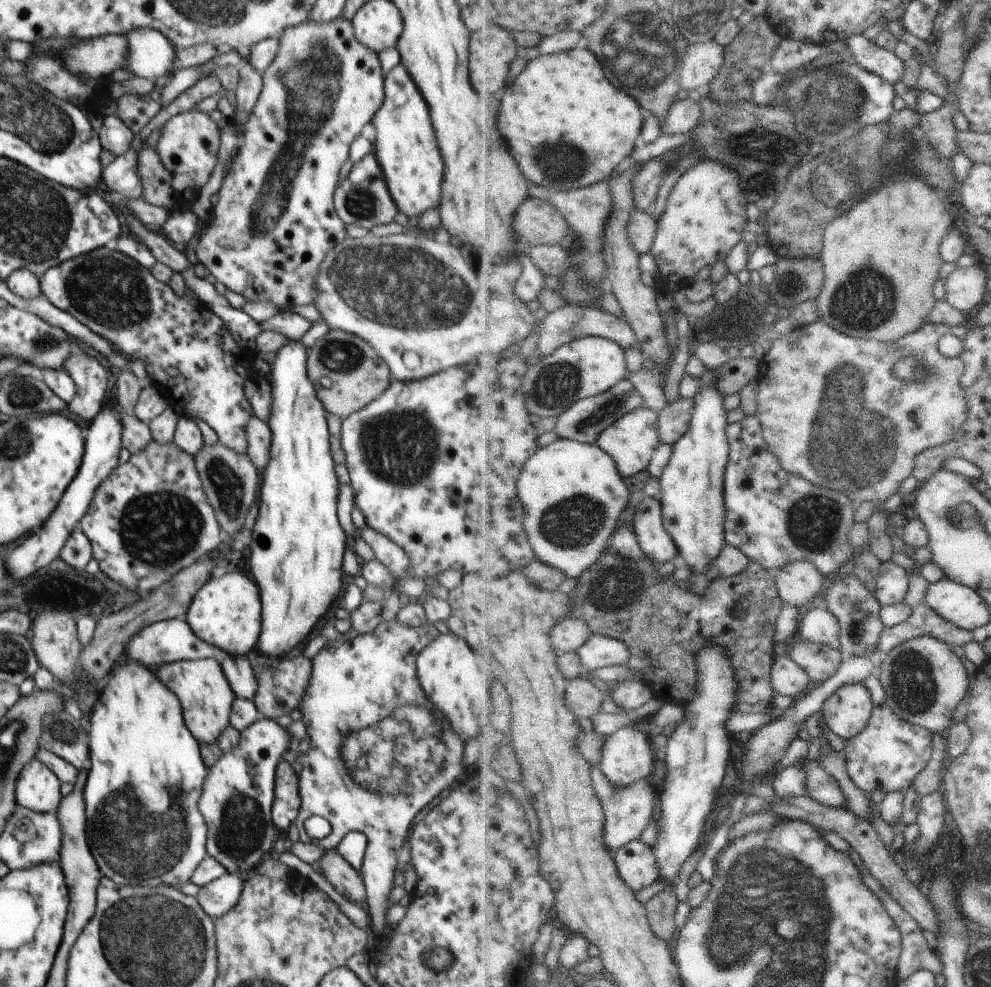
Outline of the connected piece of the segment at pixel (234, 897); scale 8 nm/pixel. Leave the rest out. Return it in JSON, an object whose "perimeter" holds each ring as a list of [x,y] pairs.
{"perimeter":[[[226,872],[224,876],[200,887],[195,897],[202,906],[202,910],[215,920],[236,906],[242,889],[242,879],[237,874]]]}

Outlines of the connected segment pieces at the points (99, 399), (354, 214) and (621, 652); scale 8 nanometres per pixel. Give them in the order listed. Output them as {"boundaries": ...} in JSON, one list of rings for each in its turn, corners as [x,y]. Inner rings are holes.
{"boundaries":[[[[79,350],[64,362],[66,371],[76,384],[76,396],[68,403],[70,412],[91,421],[100,411],[106,396],[108,377],[105,367],[96,358]]],[[[374,152],[366,154],[360,162],[353,164],[348,178],[340,186],[338,185],[334,192],[334,208],[336,208],[336,214],[347,226],[361,226],[369,231],[374,226],[390,224],[394,220],[398,207],[388,190],[384,172],[382,172]]],[[[595,633],[588,644],[580,648],[579,653],[586,671],[627,665],[634,658],[630,646],[624,640],[599,633]]]]}

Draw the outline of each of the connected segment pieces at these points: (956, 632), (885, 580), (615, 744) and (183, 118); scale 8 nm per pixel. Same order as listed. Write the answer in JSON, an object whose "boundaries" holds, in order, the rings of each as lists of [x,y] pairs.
{"boundaries":[[[[920,604],[906,622],[898,626],[886,627],[880,639],[880,659],[897,646],[924,635],[936,637],[952,646],[966,646],[973,640],[972,631],[960,628],[942,618],[938,612],[926,604]]],[[[893,560],[883,563],[880,568],[876,591],[883,606],[904,603],[912,580],[913,576],[910,576],[908,568],[899,566]]],[[[628,725],[608,737],[600,767],[616,788],[628,788],[652,774],[655,751],[643,728]]],[[[195,107],[176,115],[167,114],[163,120],[161,136],[155,147],[158,158],[172,176],[172,187],[176,195],[184,190],[198,190],[208,182],[219,158],[221,132],[210,114]]]]}

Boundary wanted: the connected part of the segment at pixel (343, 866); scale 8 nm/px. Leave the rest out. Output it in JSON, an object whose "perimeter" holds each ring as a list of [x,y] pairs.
{"perimeter":[[[328,850],[322,854],[320,866],[324,878],[348,901],[356,906],[366,908],[366,886],[362,882],[359,871],[352,868],[335,850]]]}

